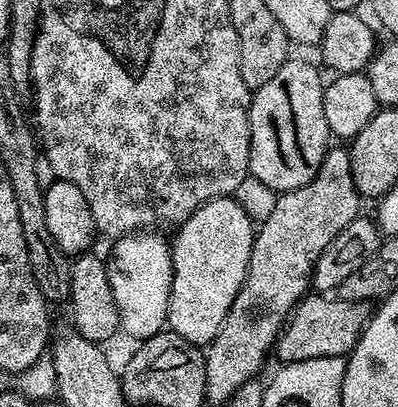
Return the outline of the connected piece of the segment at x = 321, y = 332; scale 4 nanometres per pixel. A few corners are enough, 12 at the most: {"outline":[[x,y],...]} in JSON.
{"outline":[[308,293],[279,332],[284,364],[346,357],[372,314]]}

